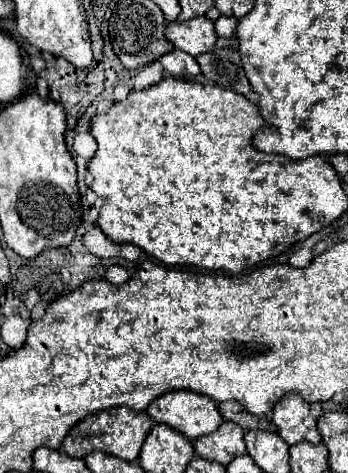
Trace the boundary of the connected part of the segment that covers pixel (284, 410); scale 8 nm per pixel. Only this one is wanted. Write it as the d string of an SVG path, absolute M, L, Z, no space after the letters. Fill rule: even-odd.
M299 394L283 396L271 412L271 422L289 446L295 442L321 442L321 434L315 426L317 420L309 414L309 402Z

